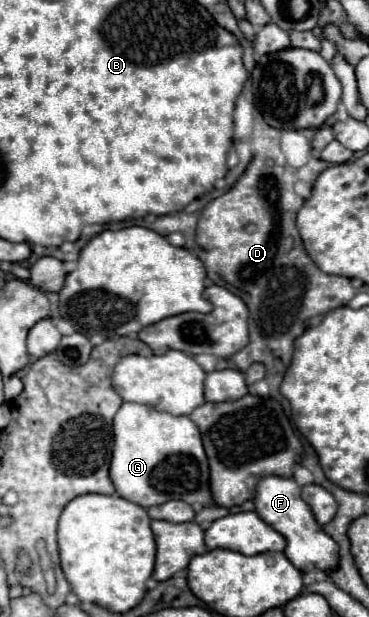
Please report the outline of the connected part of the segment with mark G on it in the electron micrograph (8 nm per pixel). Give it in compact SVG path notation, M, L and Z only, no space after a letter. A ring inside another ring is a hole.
M125 402L113 420L113 440L115 442L113 442L109 472L111 472L111 482L115 484L115 490L121 498L133 504L139 504L143 508L165 504L169 500L215 506L211 496L211 486L209 486L209 464L203 450L201 434L189 416L173 416L163 410L155 410L155 406Z

